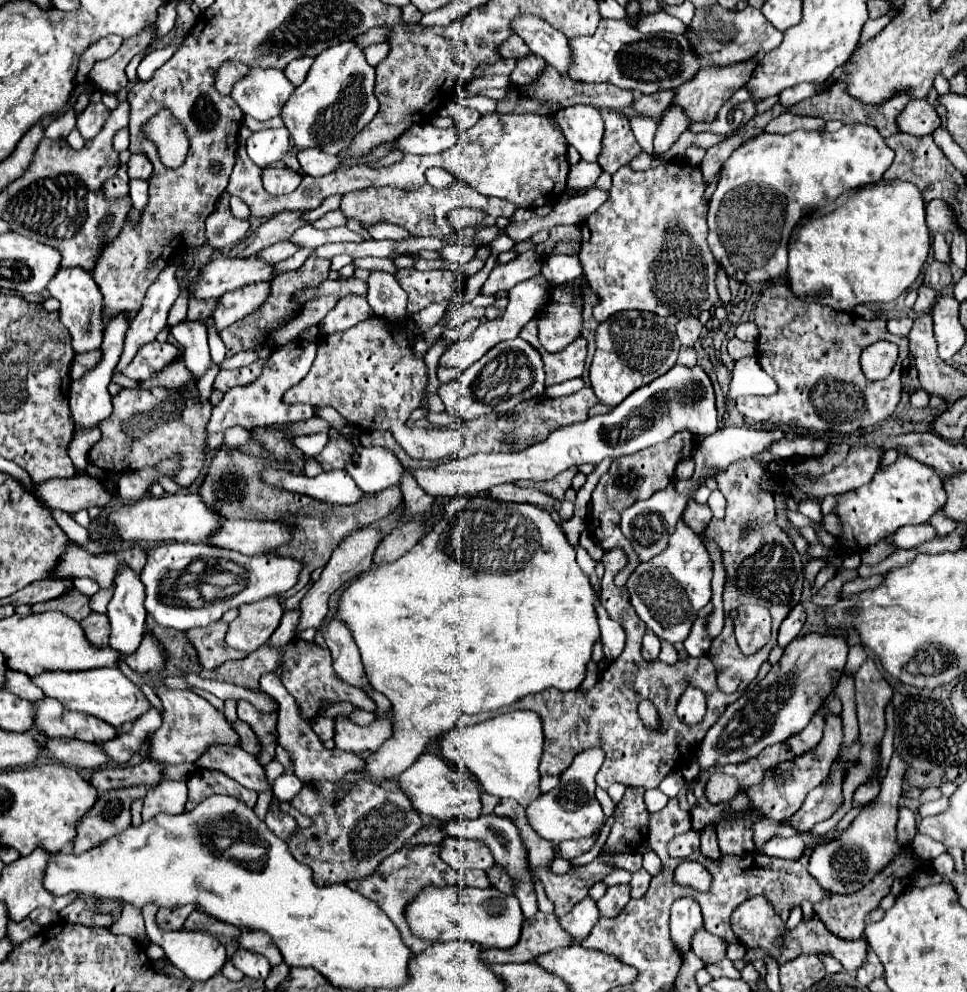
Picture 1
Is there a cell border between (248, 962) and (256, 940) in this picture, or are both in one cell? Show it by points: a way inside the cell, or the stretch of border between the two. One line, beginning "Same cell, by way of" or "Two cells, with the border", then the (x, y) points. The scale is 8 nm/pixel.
Two cells, with the border (239, 946), (243, 947), (244, 949), (247, 949), (248, 951), (259, 953), (260, 955), (267, 957), (267, 960), (271, 963), (271, 966)

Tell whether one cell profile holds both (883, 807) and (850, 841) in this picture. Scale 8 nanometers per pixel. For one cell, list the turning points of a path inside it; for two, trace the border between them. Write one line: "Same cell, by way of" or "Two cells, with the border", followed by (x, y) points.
Same cell, by way of (868, 826)

